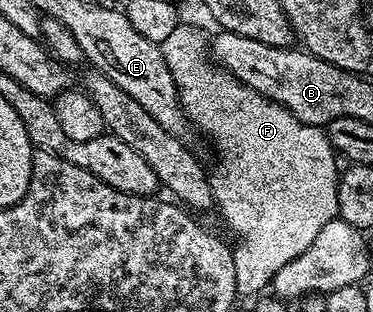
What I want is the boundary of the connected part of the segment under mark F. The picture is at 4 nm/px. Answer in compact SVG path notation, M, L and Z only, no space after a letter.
M179 25L160 46L178 86L178 101L187 120L210 138L218 154L218 164L209 181L216 211L226 218L227 225L242 242L233 248L236 289L239 296L257 296L271 286L278 270L308 249L324 225L338 218L340 166L335 149L323 128L300 121L287 107L256 93L256 89L244 86L232 72L215 65L208 54L208 35L206 39L200 28Z

